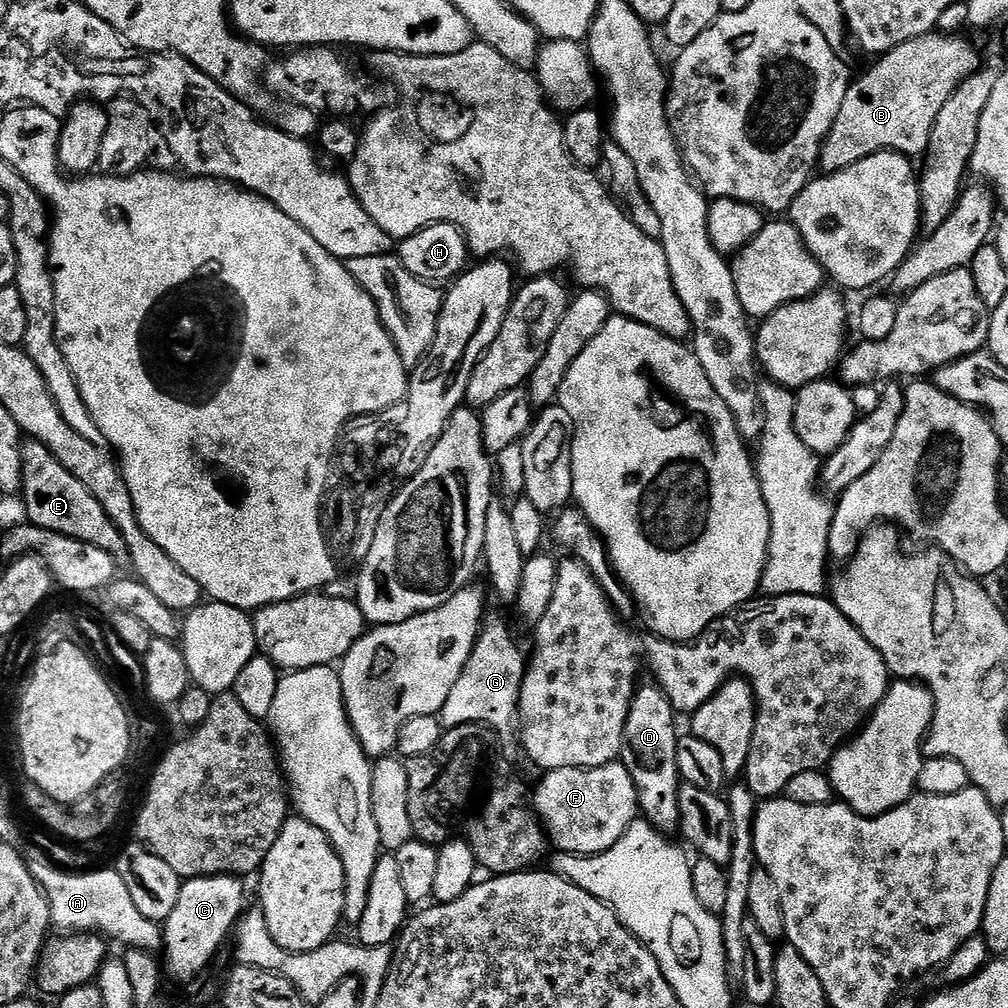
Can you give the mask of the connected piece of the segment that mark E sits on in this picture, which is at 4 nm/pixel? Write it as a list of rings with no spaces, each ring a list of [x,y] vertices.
[[[27,439],[21,445],[23,460],[23,486],[20,491],[22,506],[27,510],[28,522],[36,528],[50,530],[60,536],[98,546],[106,550],[119,565],[130,562],[125,539],[106,514],[100,502],[90,494],[86,486],[70,474],[46,447],[36,440]]]

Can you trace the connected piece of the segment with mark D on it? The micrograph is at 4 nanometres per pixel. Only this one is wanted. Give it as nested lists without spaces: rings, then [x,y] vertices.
[[[655,682],[641,683],[632,695],[626,714],[626,726],[619,754],[626,770],[630,770],[630,778],[634,778],[639,815],[665,834],[676,834],[680,831],[678,794],[682,781],[678,770],[680,736],[678,731],[676,732],[676,720],[677,713],[673,712],[672,703],[666,698],[664,689]]]

